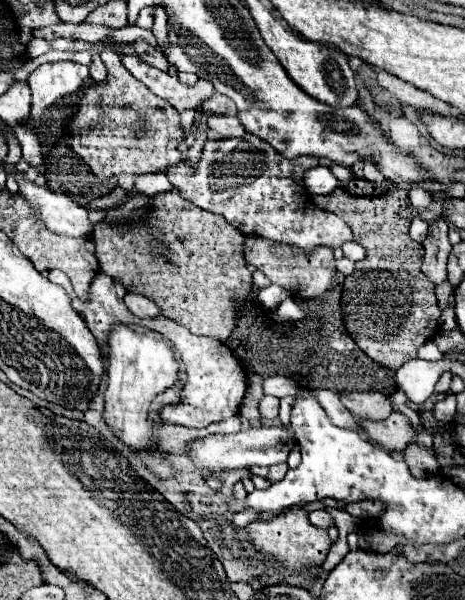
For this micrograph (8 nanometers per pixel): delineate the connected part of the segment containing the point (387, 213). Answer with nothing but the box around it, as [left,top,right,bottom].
[312,187,442,369]

